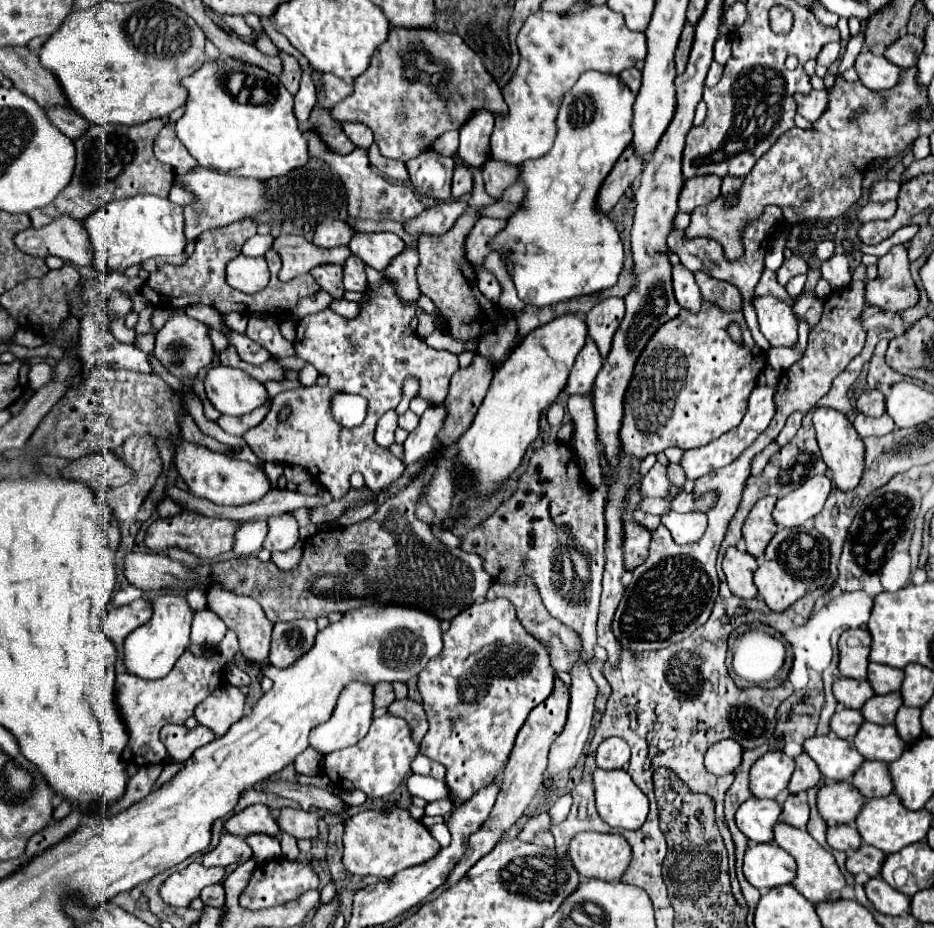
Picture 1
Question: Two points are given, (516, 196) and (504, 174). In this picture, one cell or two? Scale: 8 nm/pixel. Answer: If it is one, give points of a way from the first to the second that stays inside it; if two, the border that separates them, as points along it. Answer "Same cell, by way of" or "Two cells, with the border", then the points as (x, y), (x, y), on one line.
Two cells, with the border (499, 200), (499, 198), (502, 196), (502, 193), (508, 187), (510, 187), (510, 185), (515, 185), (517, 182), (519, 182)

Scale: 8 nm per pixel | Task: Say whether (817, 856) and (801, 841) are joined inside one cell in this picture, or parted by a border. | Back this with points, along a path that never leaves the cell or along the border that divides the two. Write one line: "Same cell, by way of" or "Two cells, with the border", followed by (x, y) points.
Same cell, by way of (807, 850)

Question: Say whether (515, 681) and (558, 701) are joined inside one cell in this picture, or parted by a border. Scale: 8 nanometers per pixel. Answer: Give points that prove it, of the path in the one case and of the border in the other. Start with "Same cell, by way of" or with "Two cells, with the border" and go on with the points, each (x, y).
Two cells, with the border (516, 742), (521, 726), (524, 726), (532, 709), (535, 709), (550, 696), (550, 693), (553, 691), (555, 678), (557, 677)

